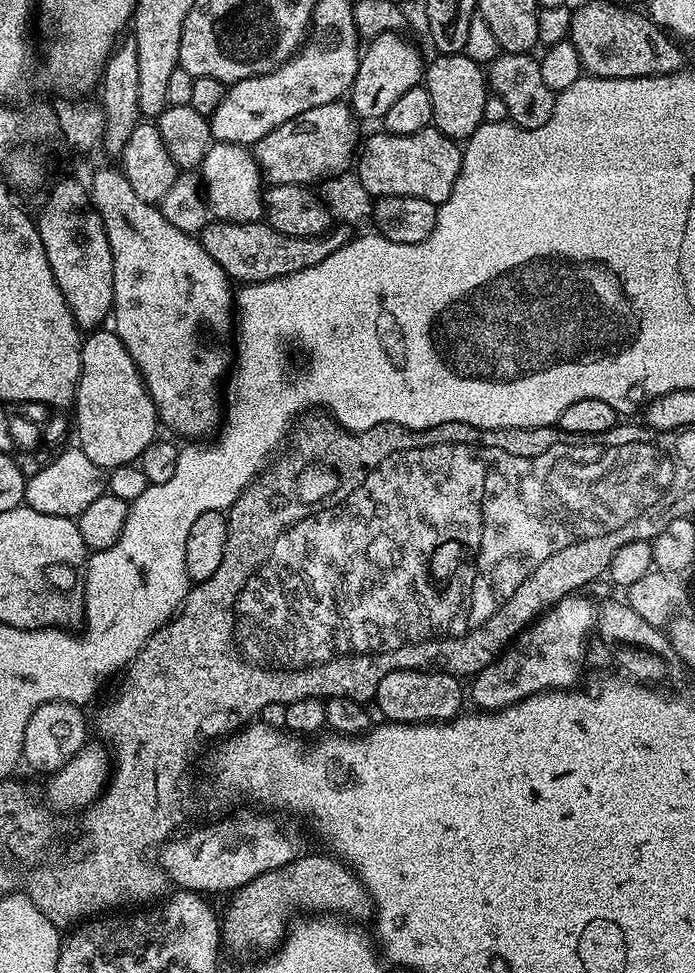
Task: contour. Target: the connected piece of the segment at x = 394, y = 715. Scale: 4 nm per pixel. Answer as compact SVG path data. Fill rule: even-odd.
M394 670L378 682L374 704L380 707L385 721L393 724L443 724L461 715L460 708L466 704L466 688L451 672L439 670Z

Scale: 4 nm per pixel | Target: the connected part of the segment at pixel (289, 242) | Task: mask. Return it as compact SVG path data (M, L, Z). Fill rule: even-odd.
M213 219L200 231L198 239L206 254L218 262L225 276L246 285L276 280L279 276L289 276L322 262L322 258L334 254L353 239L351 230L347 223L337 223L321 236L291 236L274 230L267 222L239 224Z

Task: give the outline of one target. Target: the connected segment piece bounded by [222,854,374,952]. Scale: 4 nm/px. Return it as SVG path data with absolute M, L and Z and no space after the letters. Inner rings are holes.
M327 854L328 856L304 856L301 860L298 858L293 859L290 864L287 865L286 870L279 871L268 871L263 875L260 875L255 880L250 881L249 884L245 885L239 891L231 897L233 899L228 904L228 909L222 912L222 940L225 945L228 944L236 952L256 952L259 948L269 948L269 950L275 949L277 945L281 943L282 937L286 932L286 924L284 928L284 904L289 904L292 908L340 908L339 915L344 918L355 918L357 921L364 922L364 919L373 915L374 909L372 907L372 896L369 894L364 885L360 882L360 877L344 863L343 860L337 858L335 855Z

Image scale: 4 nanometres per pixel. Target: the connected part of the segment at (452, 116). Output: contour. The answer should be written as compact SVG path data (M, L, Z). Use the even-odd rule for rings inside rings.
M437 55L436 61L427 65L423 87L430 94L430 104L434 106L432 124L444 136L457 142L467 141L469 136L485 123L484 111L490 108L490 84L486 72L481 65L476 64L470 57Z

